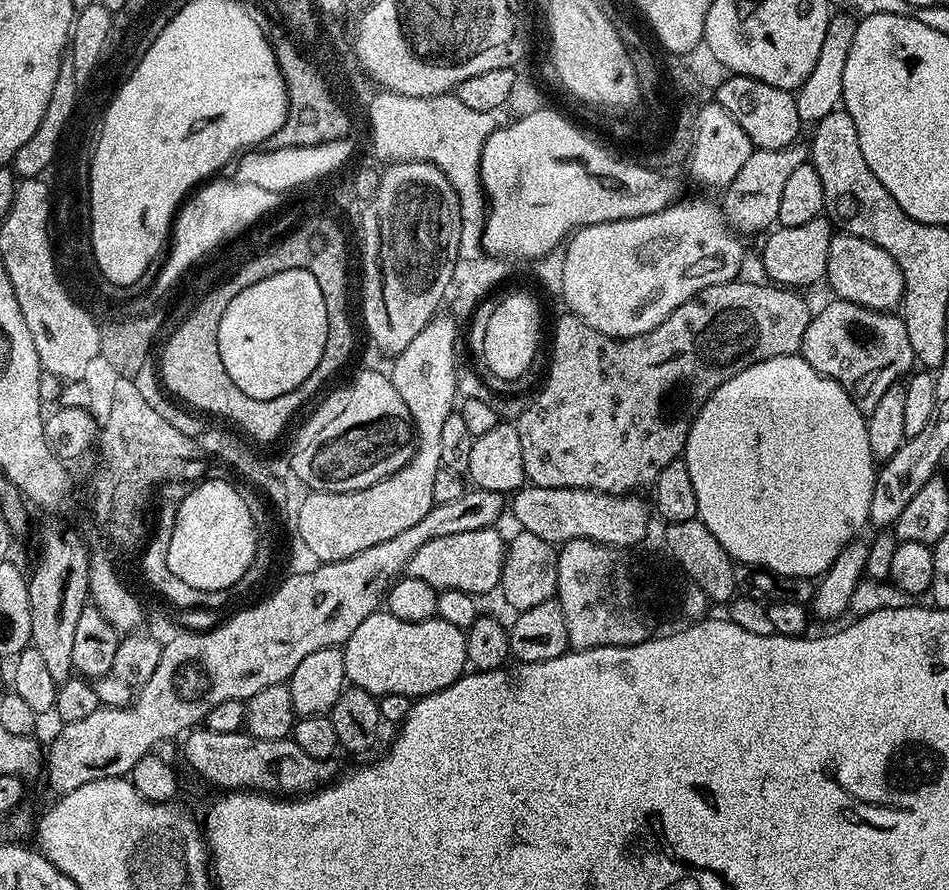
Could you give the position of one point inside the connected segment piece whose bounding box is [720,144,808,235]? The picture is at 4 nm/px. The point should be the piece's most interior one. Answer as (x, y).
(752, 199)

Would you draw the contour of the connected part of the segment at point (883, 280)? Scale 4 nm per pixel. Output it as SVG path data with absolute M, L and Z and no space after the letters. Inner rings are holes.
M845 232L835 233L827 258L827 284L839 299L880 311L895 309L903 301L904 272L893 256L881 247Z

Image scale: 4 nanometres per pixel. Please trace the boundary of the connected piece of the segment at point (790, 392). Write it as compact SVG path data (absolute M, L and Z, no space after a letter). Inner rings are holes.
M799 354L779 356L752 364L741 372L736 372L726 382L722 382L722 386L715 388L708 401L700 408L700 413L692 420L682 459L690 470L690 478L694 481L694 494L698 497L699 520L710 528L710 533L714 534L734 561L753 568L769 568L770 571L778 574L819 578L835 562L840 551L861 535L860 531L863 530L864 524L866 528L869 523L870 498L876 485L878 468L870 450L865 413L857 408L855 399L849 396L836 381L815 372Z

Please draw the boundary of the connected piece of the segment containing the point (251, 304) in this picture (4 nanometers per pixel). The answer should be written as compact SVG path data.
M311 267L262 278L233 299L218 325L218 354L225 371L250 398L270 399L305 382L326 346L326 298Z

